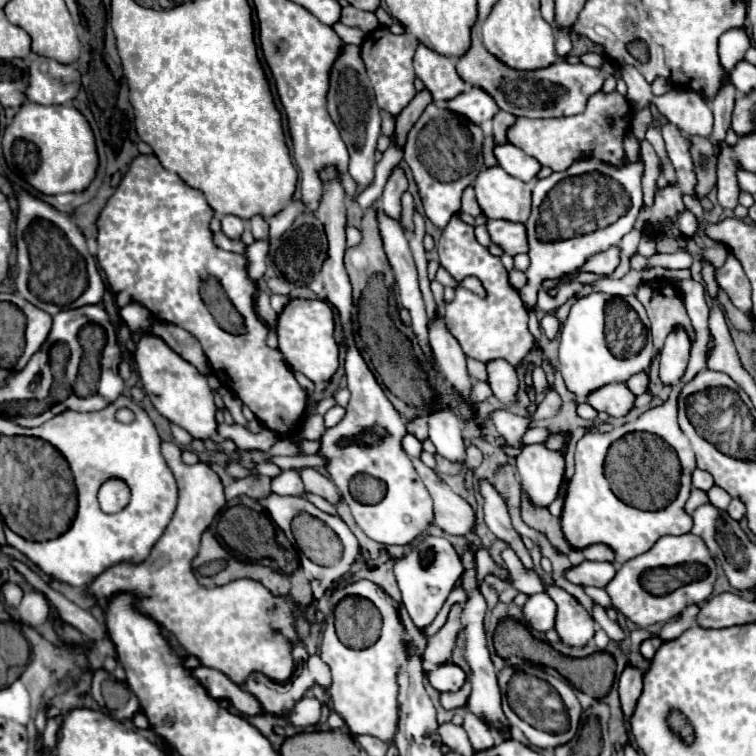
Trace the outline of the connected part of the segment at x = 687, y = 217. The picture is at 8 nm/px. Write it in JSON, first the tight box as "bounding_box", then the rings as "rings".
{"bounding_box":[678,210,698,238],"rings":[[[684,210],[680,216],[678,216],[678,230],[682,232],[684,238],[692,238],[694,232],[698,230],[698,222],[696,222],[696,216],[688,210]]]}

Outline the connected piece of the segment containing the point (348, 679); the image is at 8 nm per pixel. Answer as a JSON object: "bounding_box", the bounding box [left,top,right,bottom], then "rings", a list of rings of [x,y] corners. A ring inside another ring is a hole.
{"bounding_box":[320,580,408,744],"rings":[[[368,580],[352,582],[346,588],[336,588],[330,597],[331,607],[335,607],[342,598],[350,596],[350,592],[354,592],[360,598],[370,600],[380,610],[382,630],[380,630],[380,638],[370,648],[352,650],[338,640],[333,615],[328,613],[325,616],[326,629],[322,632],[320,658],[332,670],[332,686],[330,686],[332,704],[334,704],[334,710],[344,718],[346,726],[350,728],[354,736],[368,734],[368,736],[380,738],[386,744],[392,744],[396,726],[398,726],[398,682],[396,678],[398,678],[402,664],[408,658],[406,630],[404,630],[404,624],[402,624],[402,618],[400,618],[400,612],[394,600],[380,586]]]}

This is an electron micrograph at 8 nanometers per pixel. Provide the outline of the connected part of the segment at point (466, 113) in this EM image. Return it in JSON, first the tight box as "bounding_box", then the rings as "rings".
{"bounding_box":[446,88,500,126],"rings":[[[468,88],[468,92],[464,92],[462,96],[448,100],[446,110],[480,126],[482,122],[492,120],[500,108],[494,104],[494,100],[490,100],[490,96],[486,96],[486,92],[478,92],[478,88]]]}

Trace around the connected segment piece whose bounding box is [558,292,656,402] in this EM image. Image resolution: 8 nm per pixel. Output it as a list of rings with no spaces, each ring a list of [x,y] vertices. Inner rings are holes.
[[[596,292],[588,294],[586,298],[580,298],[572,306],[572,310],[562,326],[562,332],[560,332],[558,370],[560,370],[568,390],[576,396],[578,402],[584,402],[588,398],[588,394],[592,394],[594,390],[598,390],[606,384],[626,382],[632,374],[644,372],[650,366],[652,356],[656,353],[653,344],[645,344],[636,356],[630,356],[624,360],[610,354],[610,350],[606,348],[606,342],[604,342],[604,308],[610,300],[612,300],[610,294],[596,294]]]

